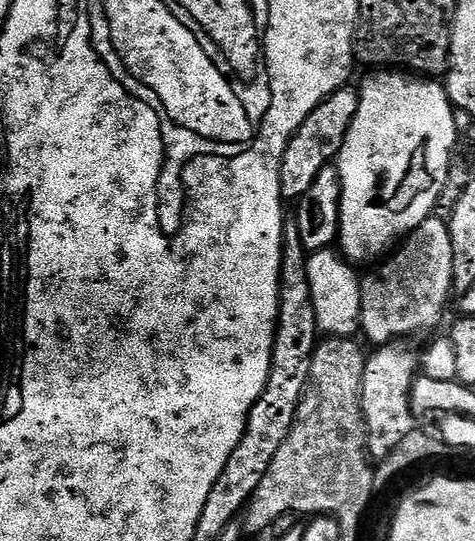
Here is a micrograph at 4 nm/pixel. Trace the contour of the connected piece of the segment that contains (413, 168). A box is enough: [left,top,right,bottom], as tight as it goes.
[336,68,459,264]

